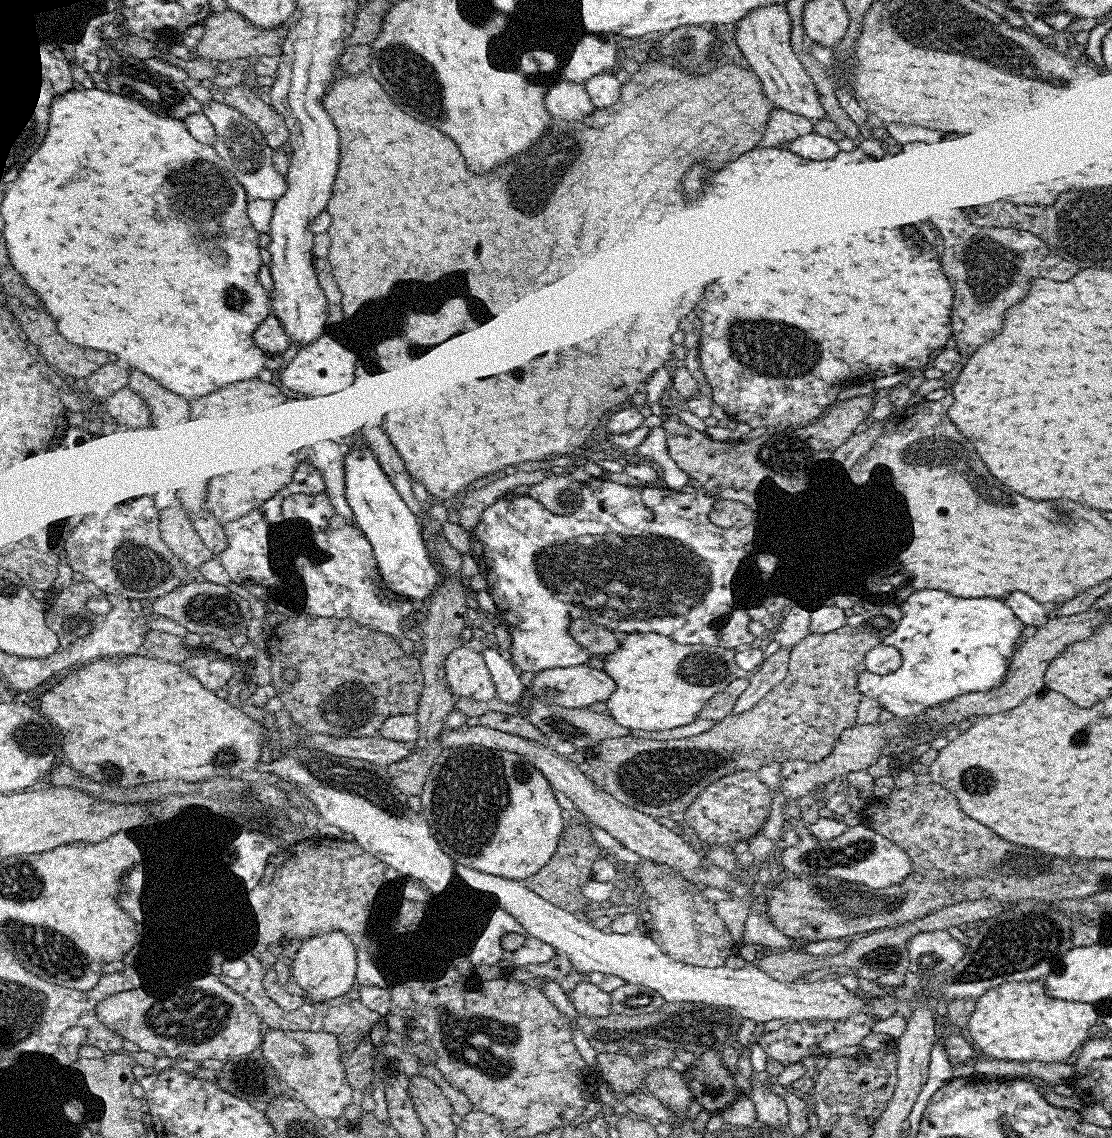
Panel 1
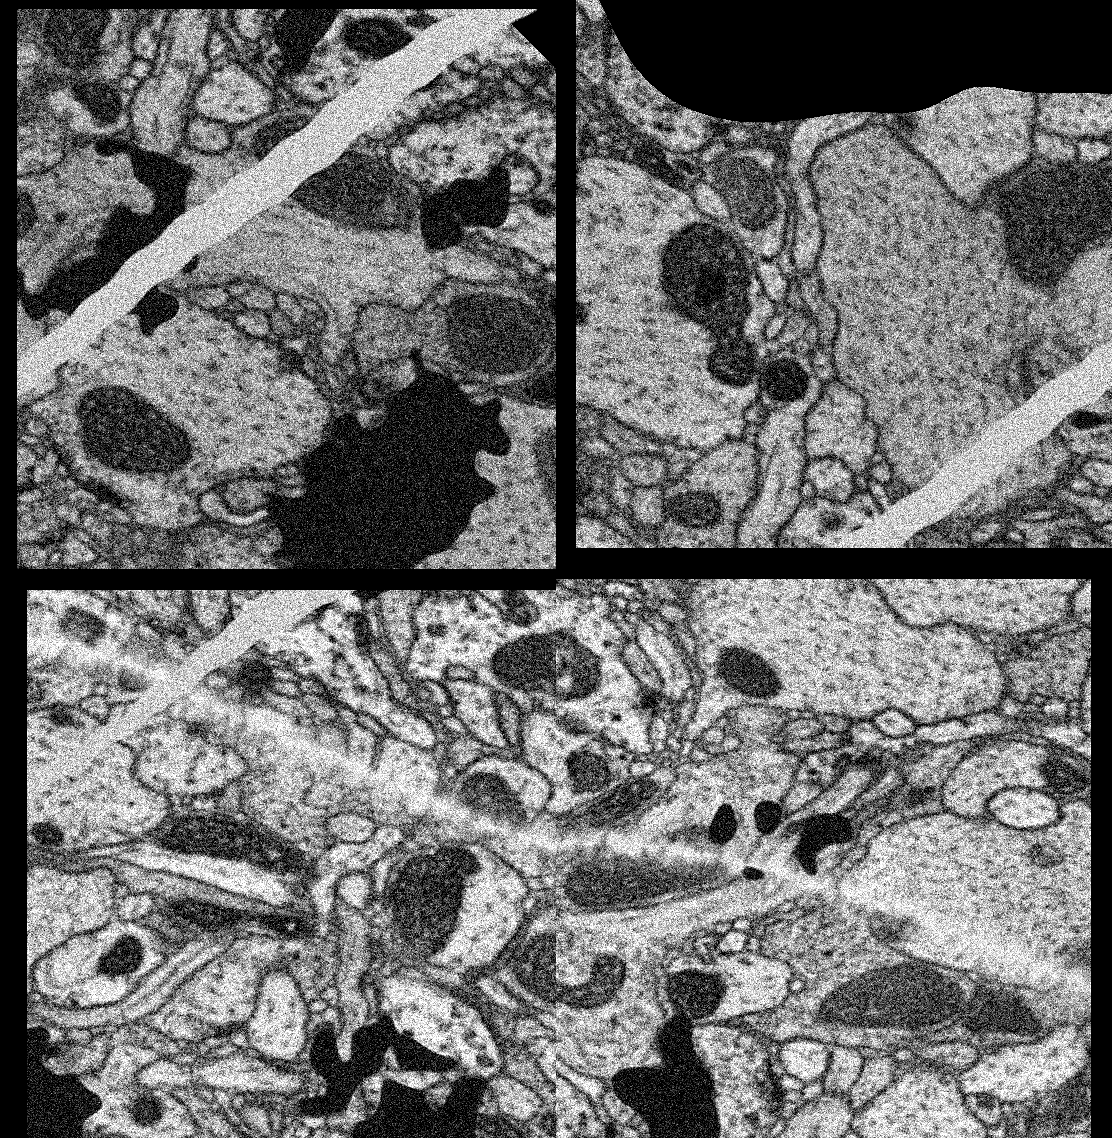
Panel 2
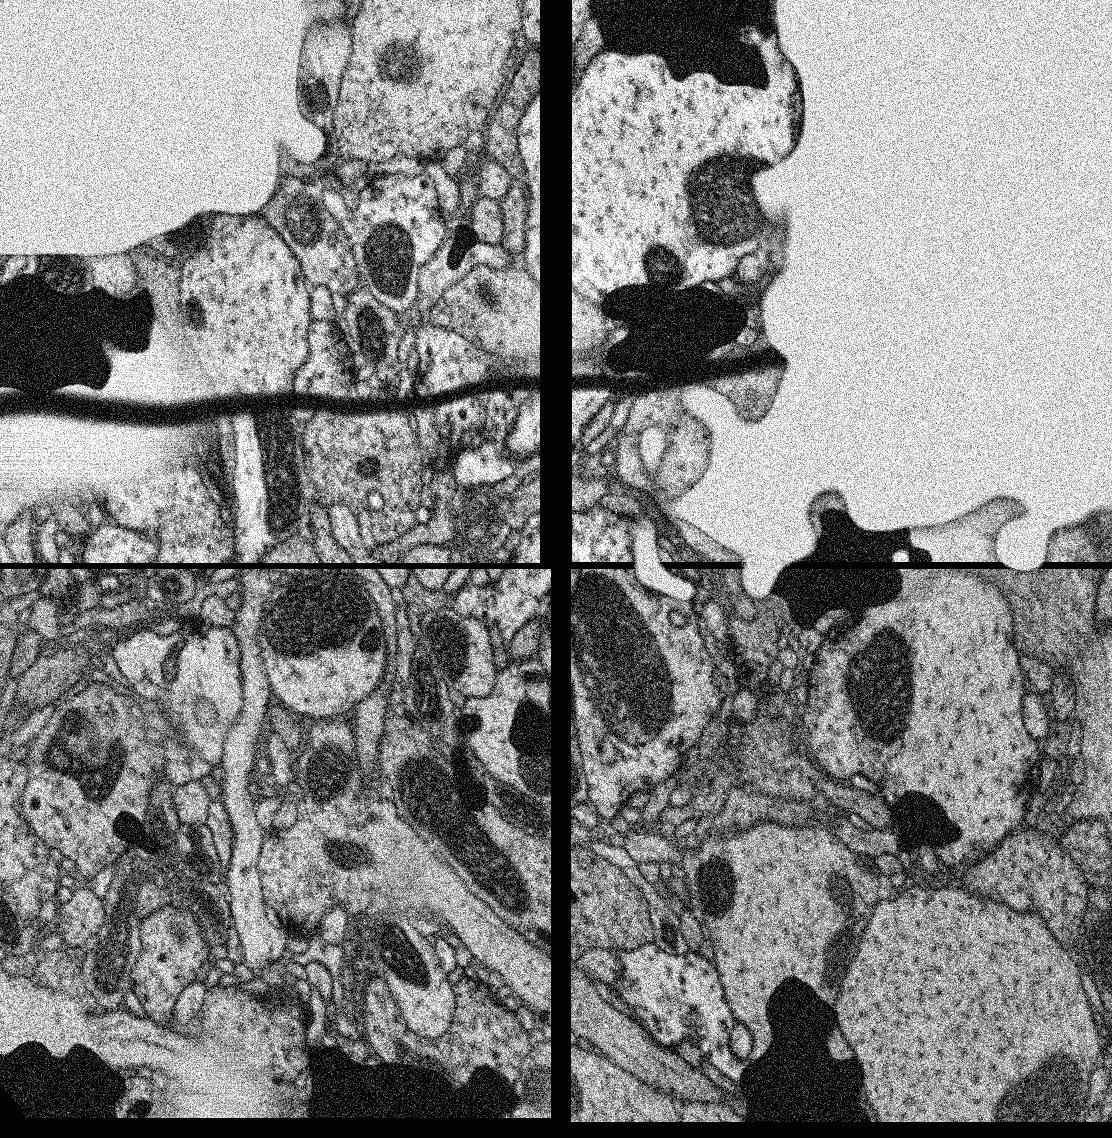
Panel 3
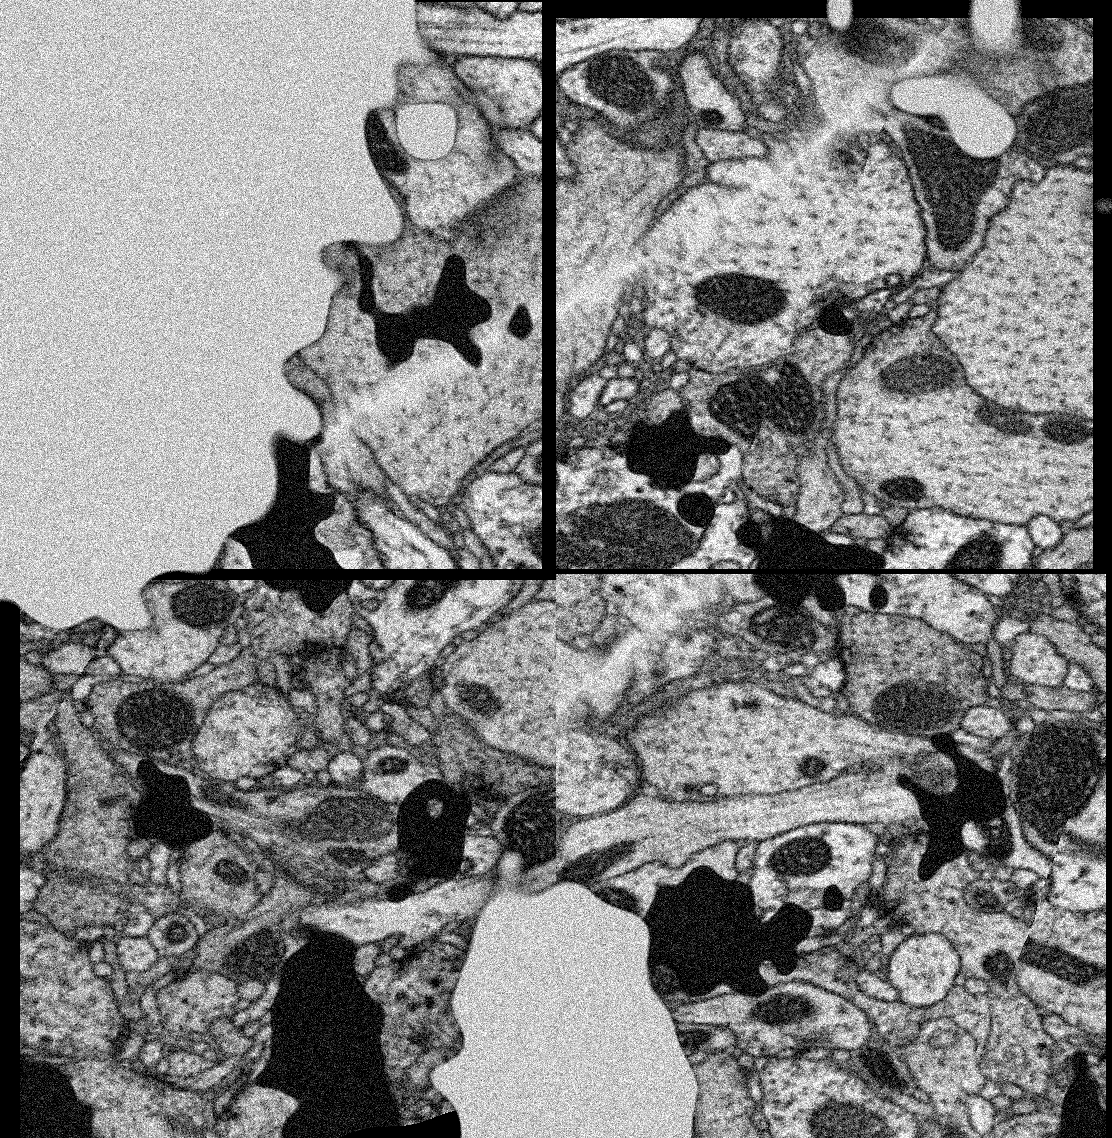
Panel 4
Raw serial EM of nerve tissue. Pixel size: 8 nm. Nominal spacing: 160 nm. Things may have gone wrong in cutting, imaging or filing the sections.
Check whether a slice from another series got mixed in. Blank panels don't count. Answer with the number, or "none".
none

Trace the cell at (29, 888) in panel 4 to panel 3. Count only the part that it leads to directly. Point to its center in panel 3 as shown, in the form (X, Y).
(208, 664)

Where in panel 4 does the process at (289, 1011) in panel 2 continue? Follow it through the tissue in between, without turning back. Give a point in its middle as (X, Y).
(925, 968)

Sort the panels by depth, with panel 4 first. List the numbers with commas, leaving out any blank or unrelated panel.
4, 1, 3, 2

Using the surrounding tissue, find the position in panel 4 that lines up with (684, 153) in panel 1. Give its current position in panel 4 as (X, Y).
(624, 189)

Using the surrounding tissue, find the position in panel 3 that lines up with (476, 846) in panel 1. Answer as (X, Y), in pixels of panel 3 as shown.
(278, 643)

